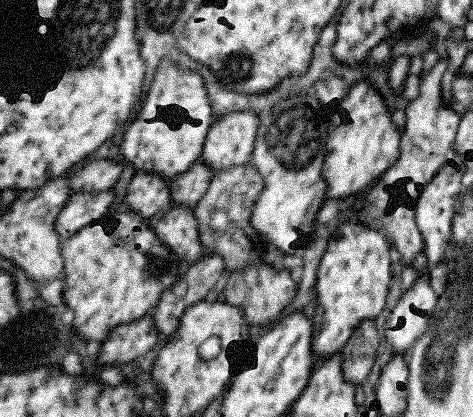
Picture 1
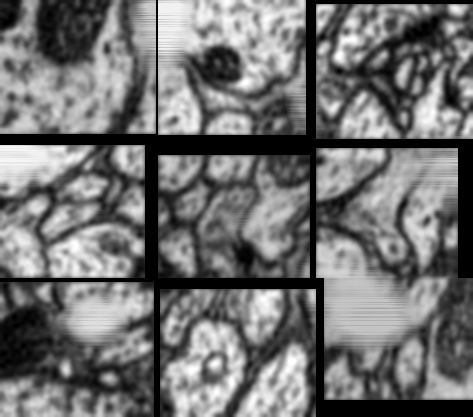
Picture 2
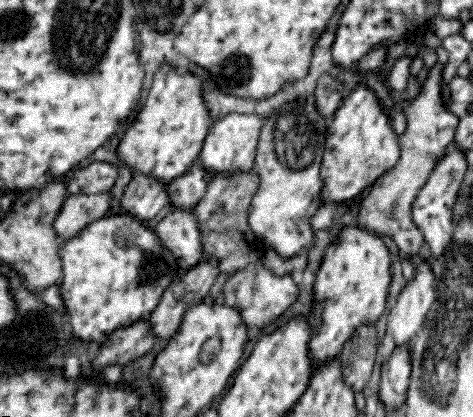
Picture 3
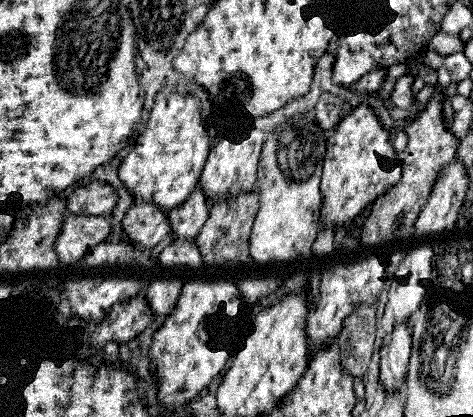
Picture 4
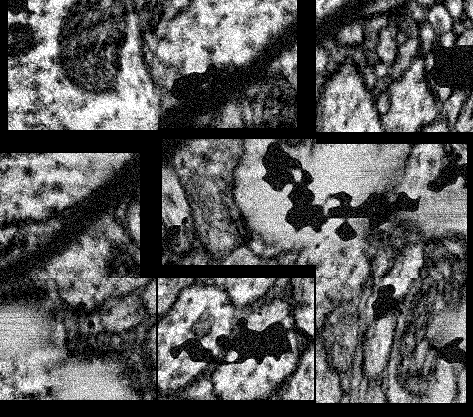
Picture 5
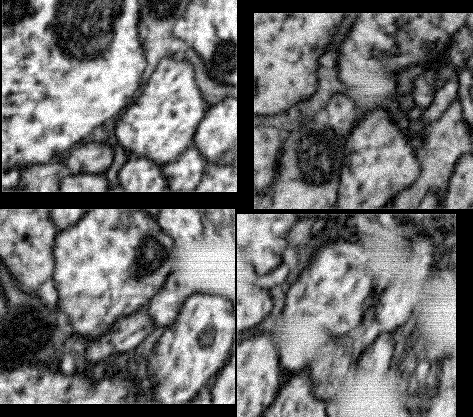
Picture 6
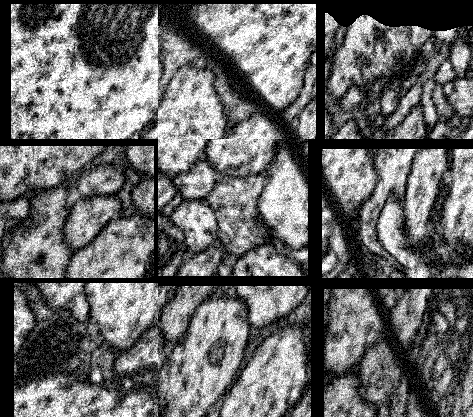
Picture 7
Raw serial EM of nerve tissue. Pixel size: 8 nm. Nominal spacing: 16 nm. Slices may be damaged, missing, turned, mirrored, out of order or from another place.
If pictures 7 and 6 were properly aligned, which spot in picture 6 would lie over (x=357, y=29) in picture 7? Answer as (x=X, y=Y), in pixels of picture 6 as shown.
(x=369, y=21)

